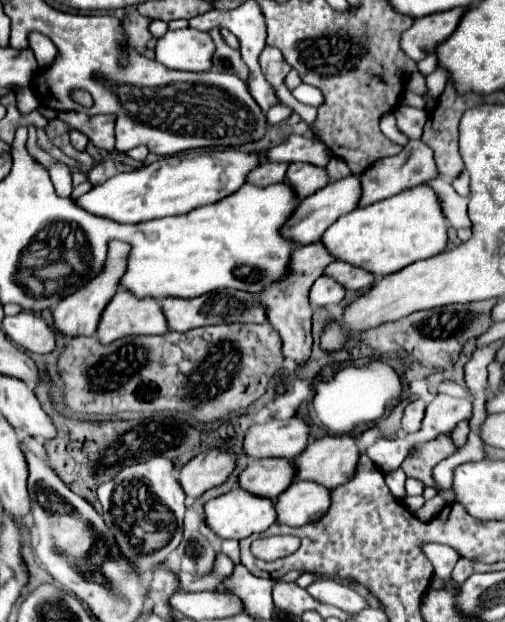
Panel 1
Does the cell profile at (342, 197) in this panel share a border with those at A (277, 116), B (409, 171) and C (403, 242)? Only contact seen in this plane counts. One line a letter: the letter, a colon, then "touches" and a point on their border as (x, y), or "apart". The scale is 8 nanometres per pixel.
A: apart
B: touches (360, 190)
C: touches (335, 221)

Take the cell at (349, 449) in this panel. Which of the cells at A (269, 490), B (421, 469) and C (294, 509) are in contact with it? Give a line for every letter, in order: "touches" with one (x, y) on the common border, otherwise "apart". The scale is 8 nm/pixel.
A: touches (294, 469)
B: apart
C: touches (315, 483)

